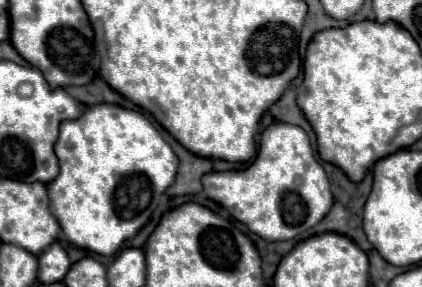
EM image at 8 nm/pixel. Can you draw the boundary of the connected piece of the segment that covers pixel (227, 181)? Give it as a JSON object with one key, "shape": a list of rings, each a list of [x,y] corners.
{"shape":[[[274,122],[270,124],[258,144],[256,158],[246,166],[238,170],[226,170],[226,172],[208,172],[202,176],[202,186],[214,202],[222,204],[238,222],[246,224],[250,232],[258,234],[260,238],[268,242],[276,240],[290,240],[314,224],[318,224],[326,212],[332,206],[332,194],[330,194],[330,182],[324,172],[324,168],[316,162],[308,134],[300,126],[292,126],[286,122]]]}

